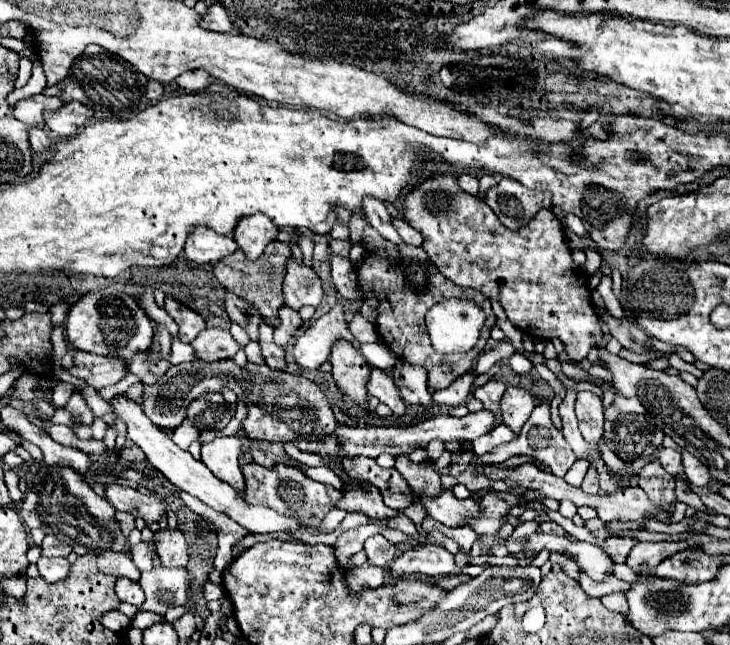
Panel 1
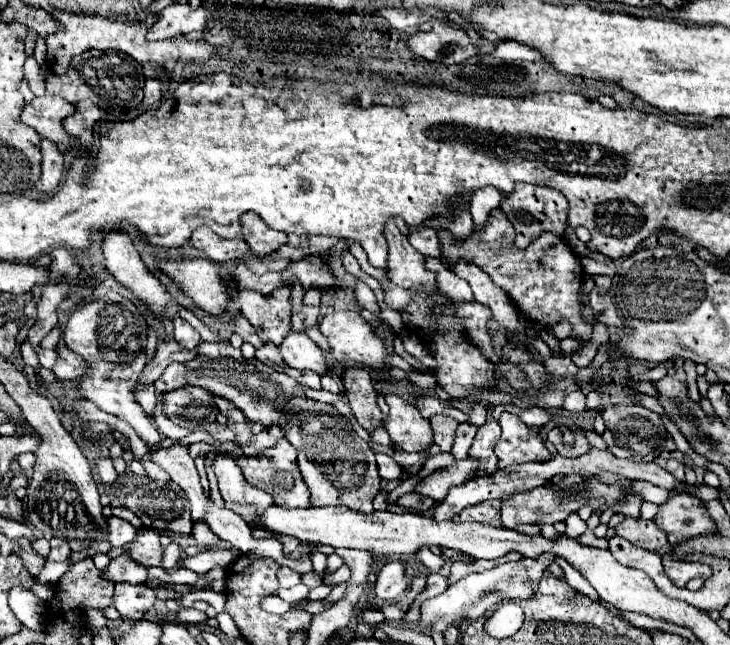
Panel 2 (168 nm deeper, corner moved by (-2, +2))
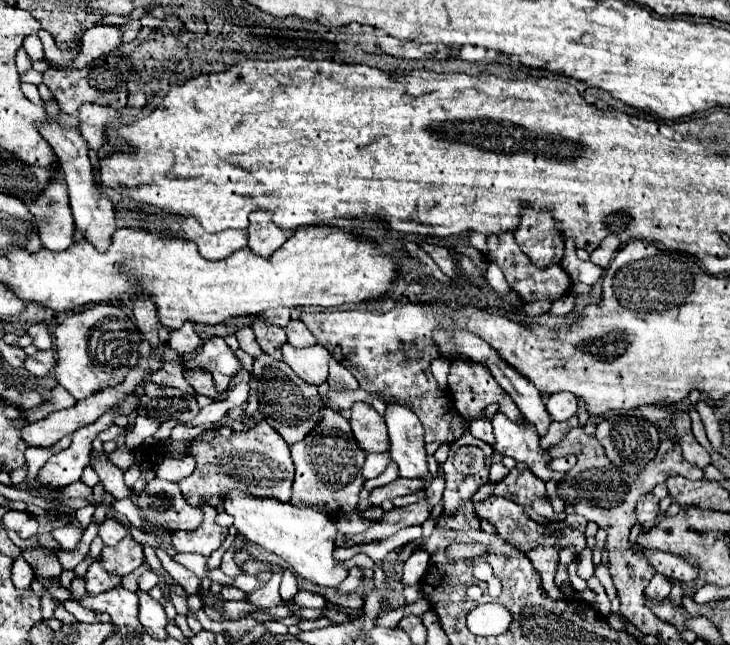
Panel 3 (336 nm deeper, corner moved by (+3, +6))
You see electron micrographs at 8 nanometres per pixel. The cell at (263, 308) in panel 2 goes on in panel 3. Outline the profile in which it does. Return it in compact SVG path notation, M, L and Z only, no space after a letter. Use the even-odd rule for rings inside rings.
M252 316L252 330L256 334L256 340L258 340L262 352L266 352L272 358L280 360L282 358L280 356L280 346L286 342L284 328L276 326L276 324L270 324L260 316Z

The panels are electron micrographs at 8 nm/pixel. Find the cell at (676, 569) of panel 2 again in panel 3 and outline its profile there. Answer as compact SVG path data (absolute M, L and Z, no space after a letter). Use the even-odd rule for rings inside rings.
M656 572L644 592L646 592L646 596L652 596L654 600L664 600L664 598L668 598L670 588L672 588L672 578Z

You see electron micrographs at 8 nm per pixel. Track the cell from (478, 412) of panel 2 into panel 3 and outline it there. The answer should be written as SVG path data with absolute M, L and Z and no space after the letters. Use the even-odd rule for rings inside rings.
M478 418L478 420L474 420L474 422L468 426L468 430L470 430L470 434L472 434L474 438L480 438L480 440L492 444L492 424L490 424L488 418Z

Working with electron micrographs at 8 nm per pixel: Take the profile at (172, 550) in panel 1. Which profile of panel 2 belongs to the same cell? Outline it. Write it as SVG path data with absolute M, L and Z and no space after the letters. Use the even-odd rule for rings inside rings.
M151 528L145 530L141 536L137 536L131 546L127 548L127 554L133 562L149 568L149 566L159 566L163 550L159 546L159 534L153 532Z

